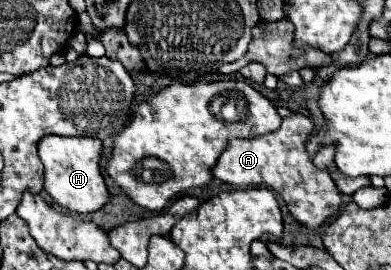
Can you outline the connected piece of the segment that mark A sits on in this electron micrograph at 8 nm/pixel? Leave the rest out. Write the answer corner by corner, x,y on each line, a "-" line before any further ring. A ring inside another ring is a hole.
293,113
285,117
281,121
281,127
273,133
251,139
231,137
227,149
211,169
211,175
239,189
271,189
273,193
279,193
287,203
289,213
299,223
303,223
307,229
317,229
323,225
323,221
339,213
341,193
335,189
335,183
327,171
315,167
311,157
307,157
305,137
309,137
311,131
313,123
309,117

